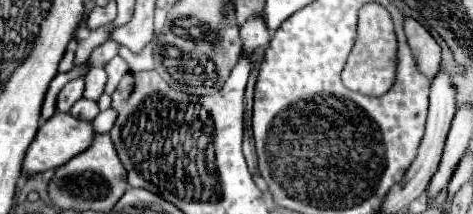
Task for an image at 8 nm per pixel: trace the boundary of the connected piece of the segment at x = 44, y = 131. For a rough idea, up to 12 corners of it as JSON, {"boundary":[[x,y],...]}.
{"boundary":[[73,79],[39,127],[23,175],[65,165],[91,145],[91,123],[69,115],[83,95]]}

